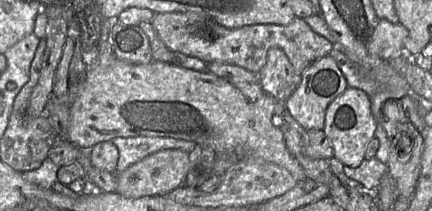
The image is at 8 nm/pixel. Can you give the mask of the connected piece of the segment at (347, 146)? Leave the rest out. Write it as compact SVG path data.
M348 87L326 109L323 130L332 144L334 157L344 166L358 167L365 159L369 142L375 136L378 123L372 114L370 105L370 97L366 92Z

